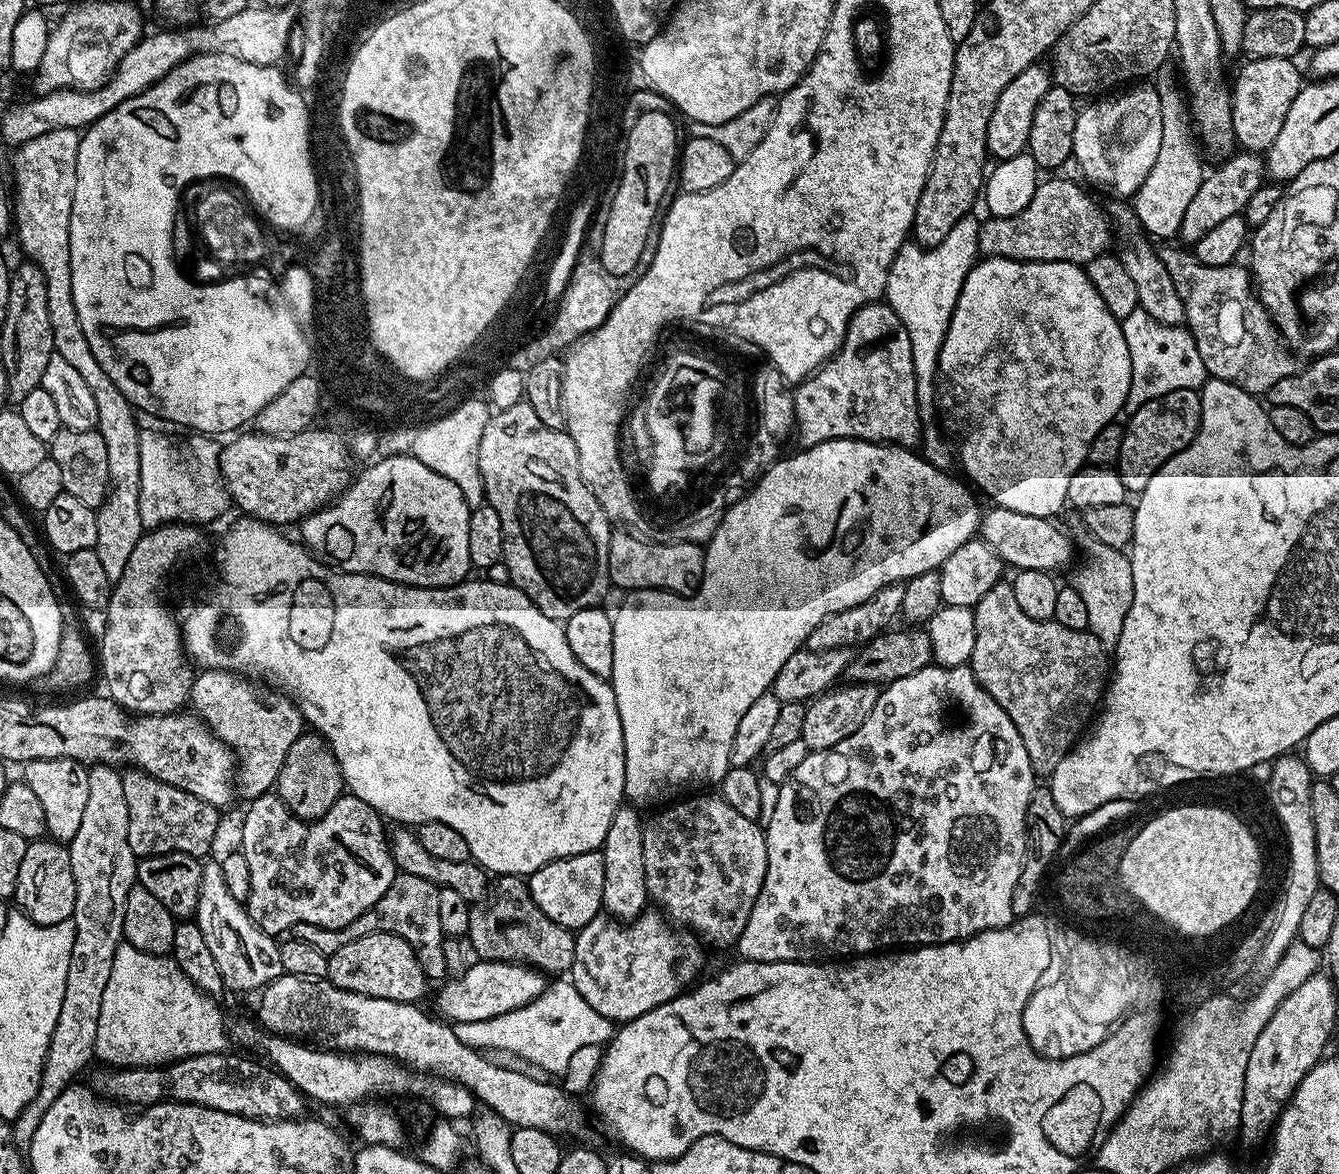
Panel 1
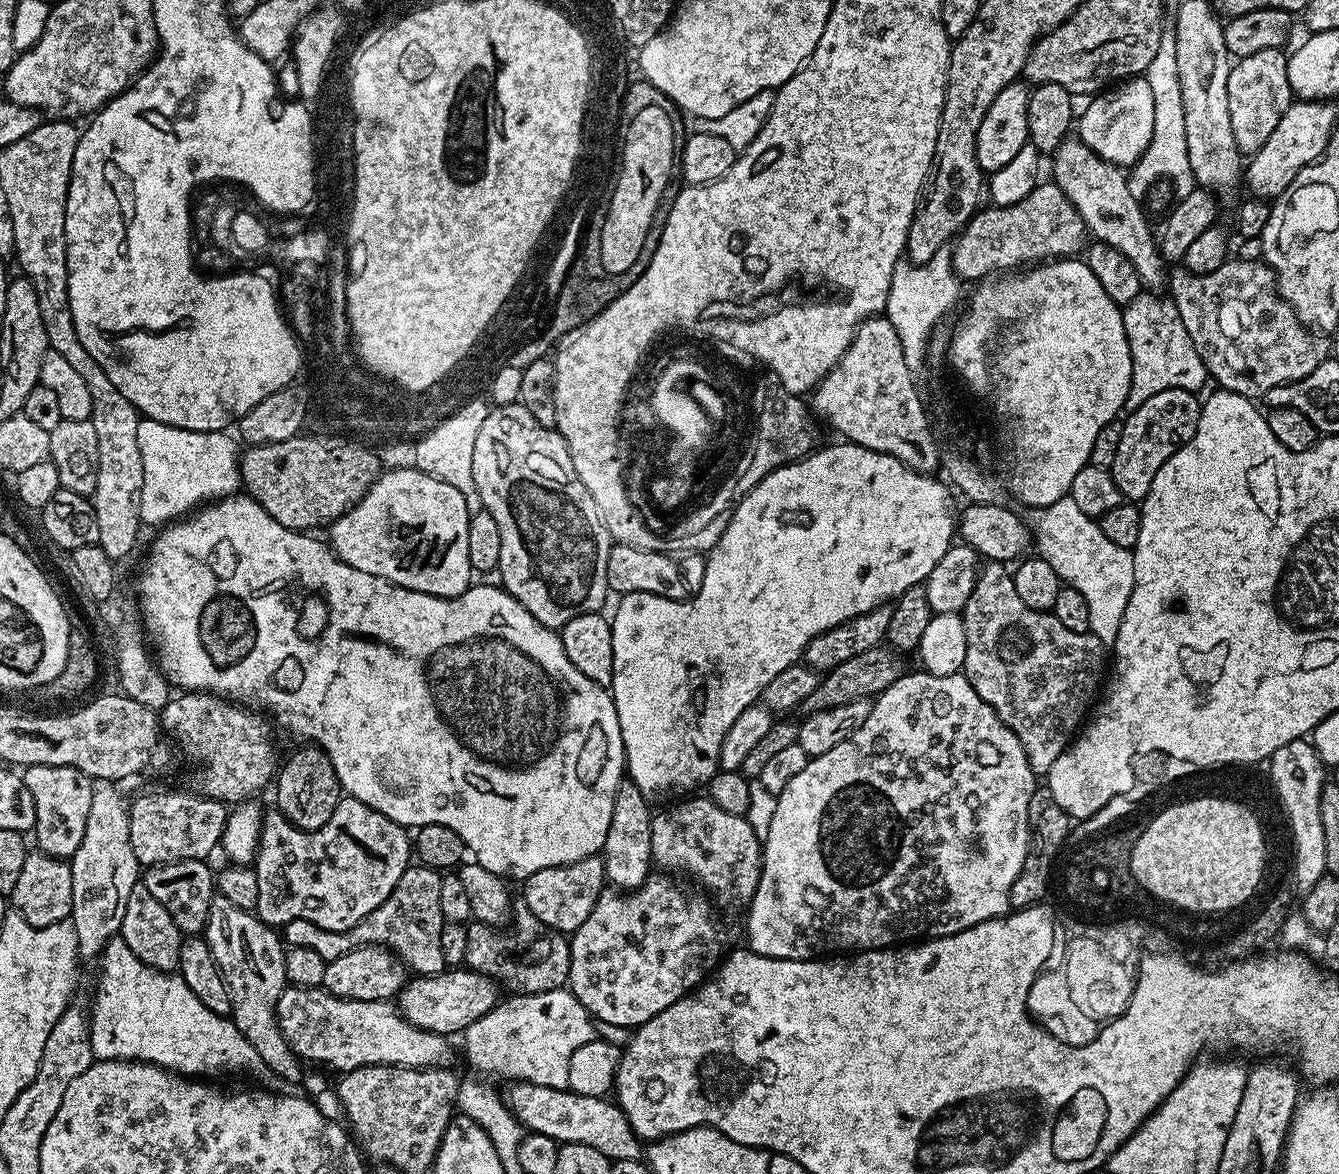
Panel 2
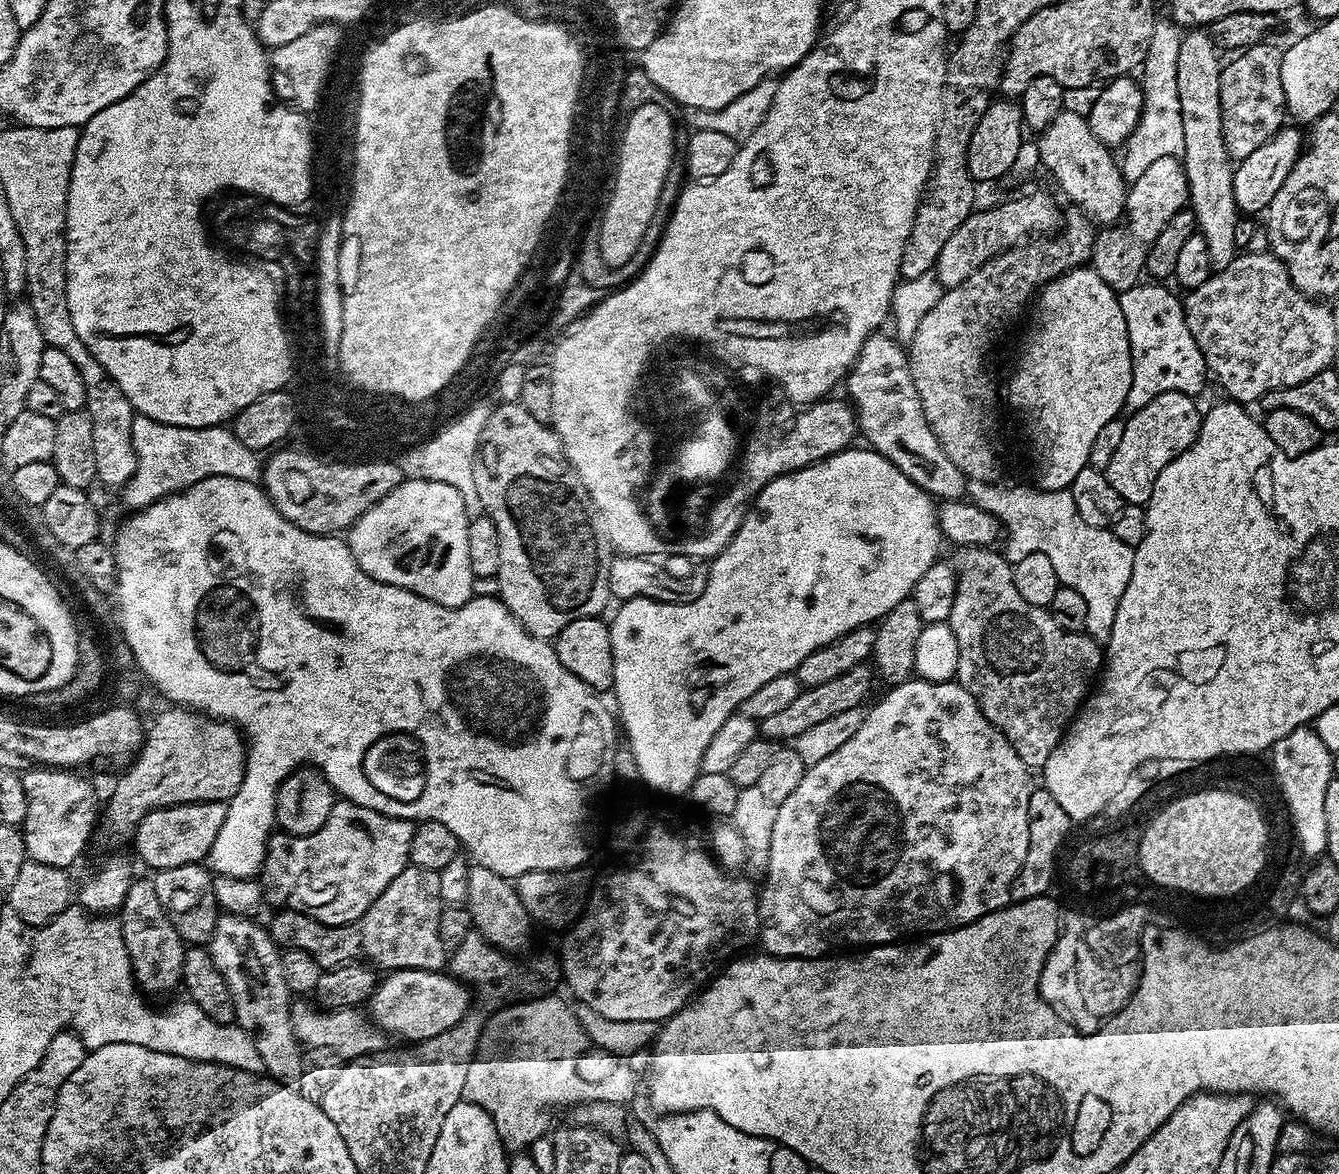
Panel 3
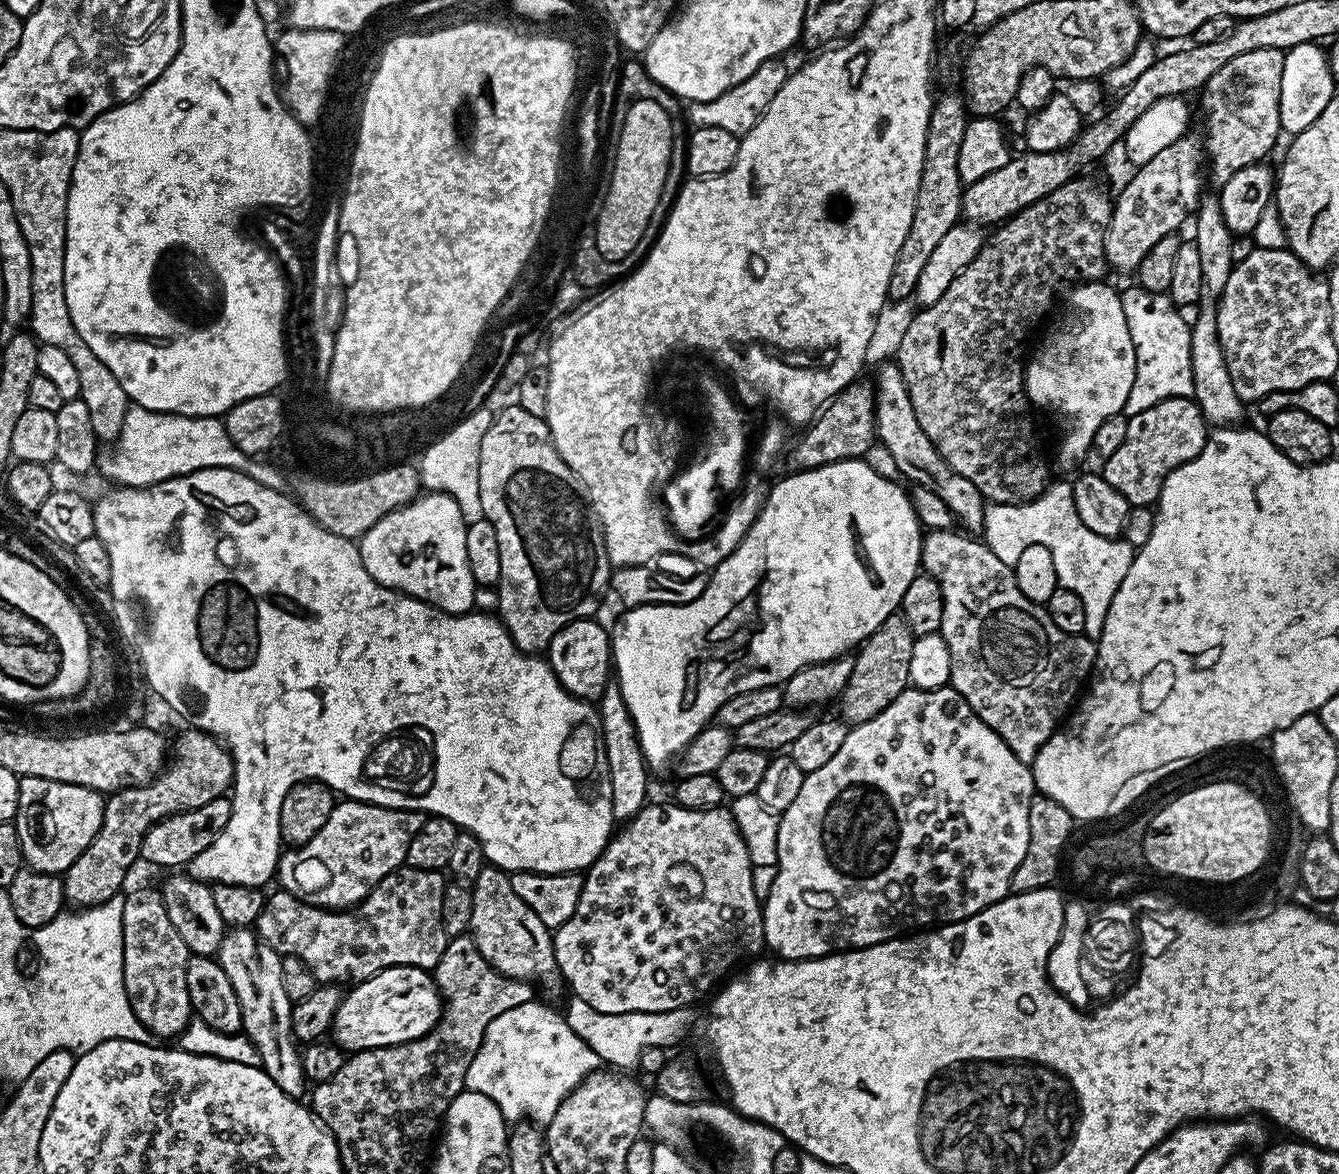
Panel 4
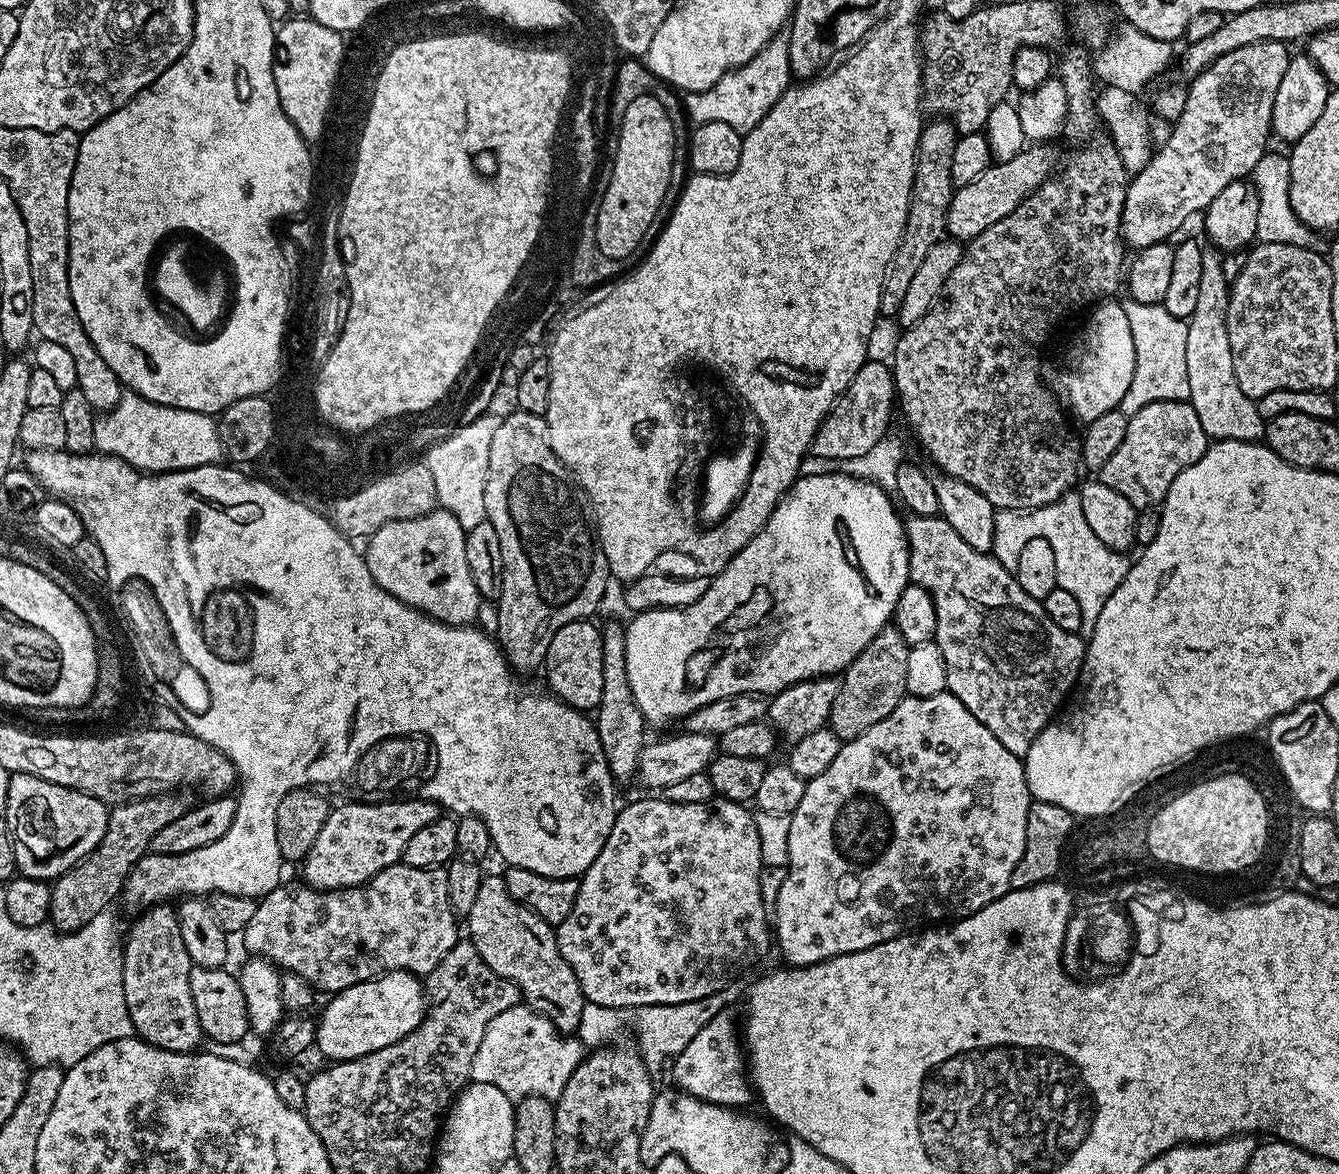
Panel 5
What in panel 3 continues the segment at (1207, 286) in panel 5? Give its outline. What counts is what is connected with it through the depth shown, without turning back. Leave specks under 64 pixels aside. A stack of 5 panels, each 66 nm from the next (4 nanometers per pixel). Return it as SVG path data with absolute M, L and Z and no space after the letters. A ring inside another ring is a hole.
M1207 31L1189 32L1183 37L1177 60L1178 96L1181 99L1182 125L1185 131L1182 163L1188 178L1190 208L1196 214L1196 227L1199 235L1206 238L1206 250L1210 250L1213 269L1221 272L1237 258L1234 230L1236 223L1242 218L1234 202L1232 181L1234 161L1226 150L1222 130L1220 101L1222 59L1220 60L1221 53Z

